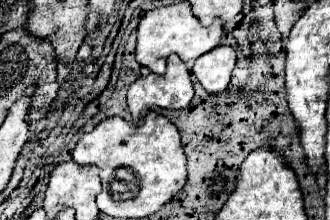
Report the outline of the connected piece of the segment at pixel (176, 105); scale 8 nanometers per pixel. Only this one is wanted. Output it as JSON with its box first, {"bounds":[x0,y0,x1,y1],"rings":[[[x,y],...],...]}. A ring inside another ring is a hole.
{"bounds":[128,54,194,122],"rings":[[[176,54],[168,58],[166,74],[140,76],[128,88],[128,108],[132,112],[134,122],[138,122],[154,106],[180,110],[186,108],[192,98],[194,98],[194,86],[190,70]]]}

